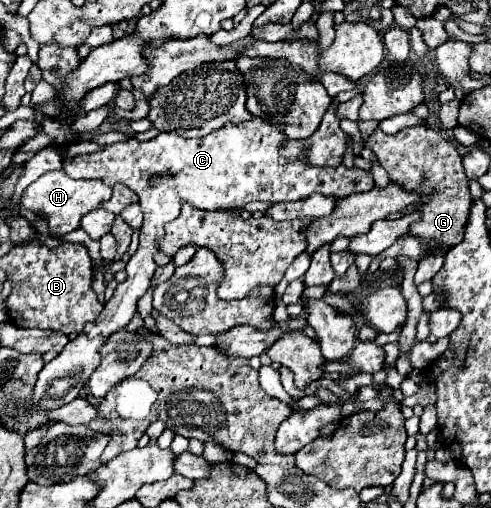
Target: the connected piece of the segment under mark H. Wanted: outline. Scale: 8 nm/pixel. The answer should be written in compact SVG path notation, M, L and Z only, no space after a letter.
M62 169L48 171L42 177L38 177L32 185L26 187L20 199L20 207L34 211L40 215L52 235L66 235L80 227L80 217L92 209L98 209L102 201L106 201L112 195L112 187L104 185L100 179L70 179Z

